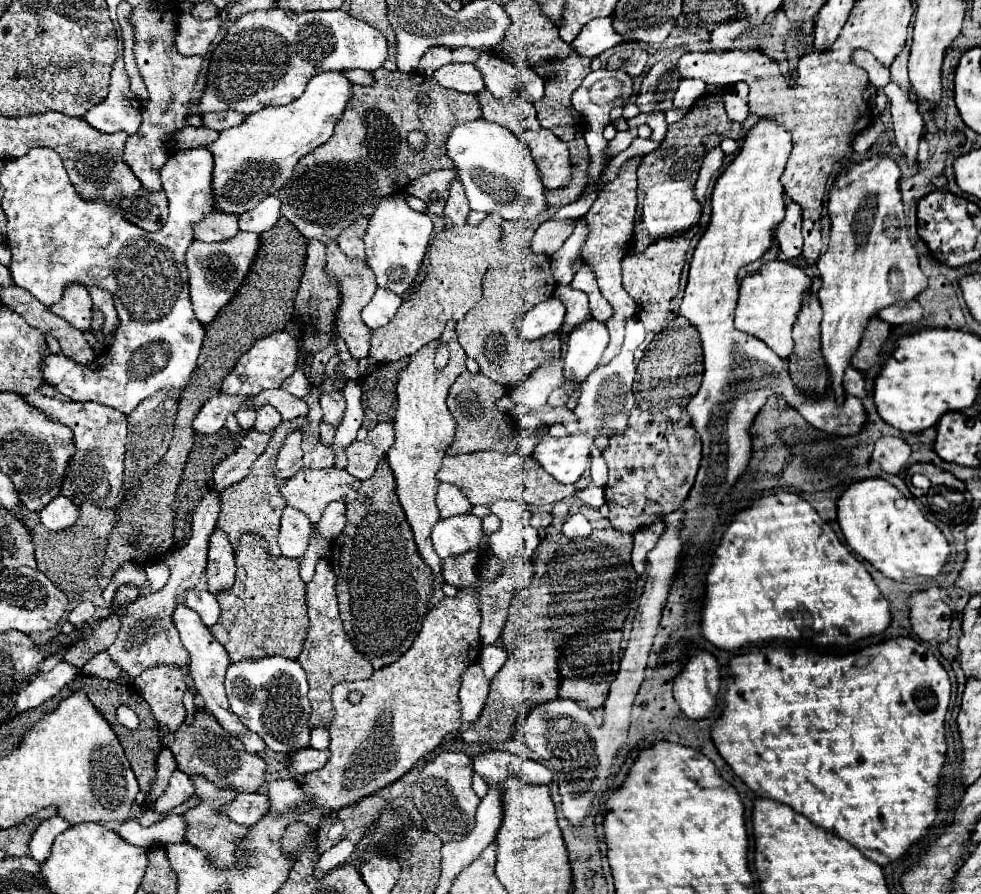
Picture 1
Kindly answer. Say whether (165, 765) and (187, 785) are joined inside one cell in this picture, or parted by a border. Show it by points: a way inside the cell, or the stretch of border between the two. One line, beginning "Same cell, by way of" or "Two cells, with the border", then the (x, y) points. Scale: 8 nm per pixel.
Two cells, with the border (150, 807), (157, 798), (163, 795), (173, 772), (178, 769)

